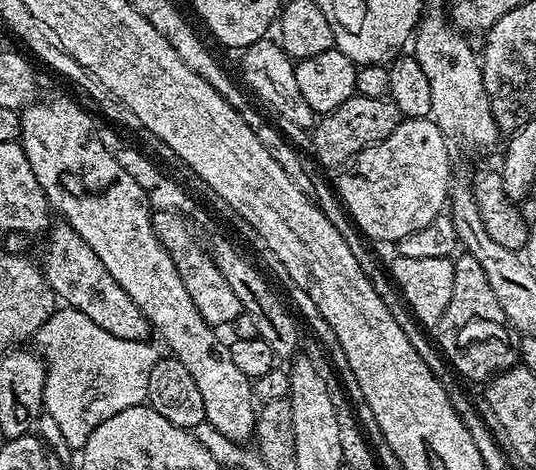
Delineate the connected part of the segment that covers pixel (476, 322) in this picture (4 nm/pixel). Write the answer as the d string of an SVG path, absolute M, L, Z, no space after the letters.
M465 253L459 254L454 259L454 272L452 301L448 301L448 309L444 309L444 317L438 322L436 343L447 364L459 376L486 381L495 373L515 366L520 351L515 340L514 343L510 340L512 328L504 317L504 309L500 309L500 301L496 301L496 293L492 293L492 285L488 285L484 269L480 269L480 261Z

